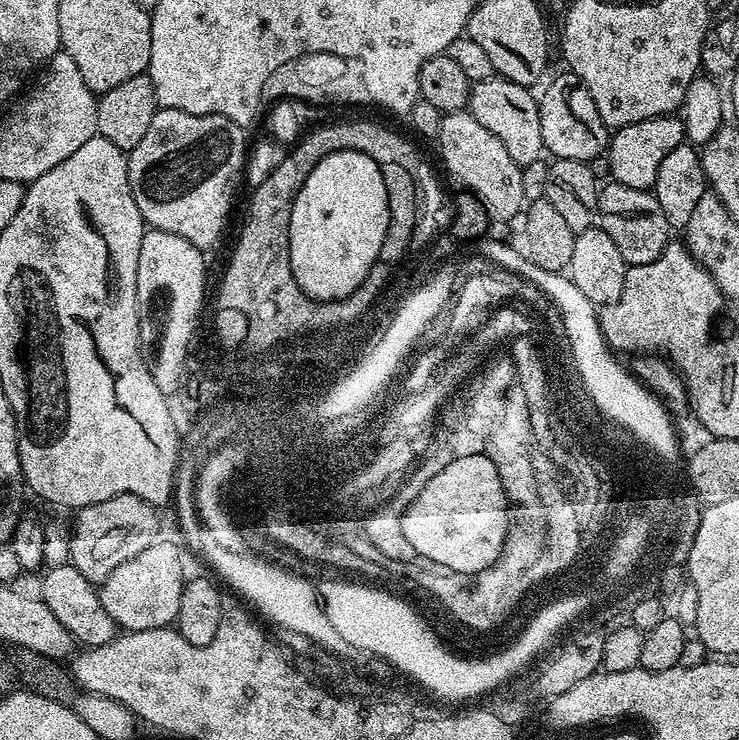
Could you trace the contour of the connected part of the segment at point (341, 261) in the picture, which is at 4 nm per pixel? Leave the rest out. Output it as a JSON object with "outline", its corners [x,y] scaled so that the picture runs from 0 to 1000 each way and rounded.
{"outline":[[[470,200],[448,205],[436,214],[401,265],[401,292],[392,300],[392,350],[401,357],[405,384],[411,384],[424,403],[463,405],[484,392],[499,368],[514,351],[517,327],[525,309],[525,269],[522,268],[521,228],[506,214]]]}

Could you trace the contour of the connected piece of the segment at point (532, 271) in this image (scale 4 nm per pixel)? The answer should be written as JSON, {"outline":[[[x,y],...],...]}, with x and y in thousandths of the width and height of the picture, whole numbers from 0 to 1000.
{"outline":[[[662,322],[647,323],[643,328],[648,334],[655,334],[660,346],[666,346],[663,354],[714,378],[751,411],[754,420],[758,422],[762,453],[766,455],[767,465],[778,469],[786,501],[790,503],[796,523],[811,542],[812,550],[827,558],[835,568],[859,580],[865,589],[871,591],[877,600],[888,605],[889,611],[899,611],[899,616],[909,616],[909,611],[923,611],[922,597],[915,596],[915,578],[909,574],[911,564],[905,553],[878,524],[873,524],[846,493],[843,497],[832,486],[835,482],[817,464],[808,412],[801,411],[798,403],[793,403],[793,397],[782,392],[782,386],[777,386],[774,374],[763,368],[746,368],[723,359],[723,354],[717,354],[717,349],[706,345],[702,334],[691,328]]]}

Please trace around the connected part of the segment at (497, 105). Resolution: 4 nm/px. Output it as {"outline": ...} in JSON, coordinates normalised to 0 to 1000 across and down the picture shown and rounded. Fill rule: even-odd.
{"outline":[[[667,100],[662,108],[645,108],[640,112],[639,126],[633,134],[632,150],[639,153],[668,186],[679,191],[690,214],[705,224],[732,215],[739,201],[733,192],[733,170],[731,169],[731,143],[724,128],[675,100]]]}

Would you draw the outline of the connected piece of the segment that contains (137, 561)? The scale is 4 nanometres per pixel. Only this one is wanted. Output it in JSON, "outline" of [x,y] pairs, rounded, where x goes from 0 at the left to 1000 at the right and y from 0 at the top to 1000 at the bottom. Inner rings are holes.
{"outline":[[[212,728],[211,734],[198,738],[192,749],[181,749],[181,754],[165,759],[165,765],[156,768],[134,791],[138,819],[164,850],[191,854],[226,849],[237,839],[252,782],[249,757],[244,753],[245,736],[240,735]]]}

